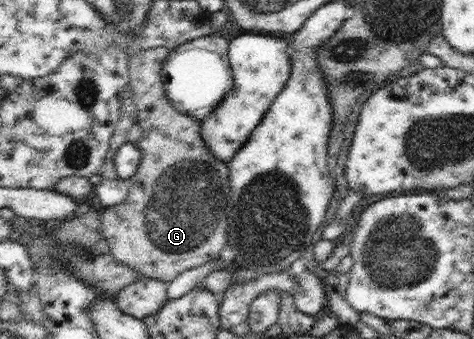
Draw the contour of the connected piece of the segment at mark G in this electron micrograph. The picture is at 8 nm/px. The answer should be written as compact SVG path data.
M164 46L157 48L150 48L143 52L138 52L137 54L132 54L129 57L129 85L134 92L134 102L136 102L136 108L138 108L138 117L136 117L137 123L140 125L142 131L142 137L140 137L140 142L137 143L138 148L140 148L140 165L136 169L136 173L128 180L130 182L130 187L128 187L128 197L122 200L116 205L103 207L101 209L101 225L100 232L103 238L108 242L111 254L114 259L120 264L128 265L132 272L139 274L140 277L156 279L164 281L164 283L169 284L172 280L176 279L183 272L200 267L204 263L209 261L219 259L220 257L229 254L228 248L228 230L227 227L227 210L228 210L228 196L230 196L230 171L228 167L228 162L220 161L216 159L208 145L204 144L201 137L201 123L200 120L188 116L187 113L180 112L172 106L168 94L166 94L166 88L163 82L163 66L170 56L170 50Z

